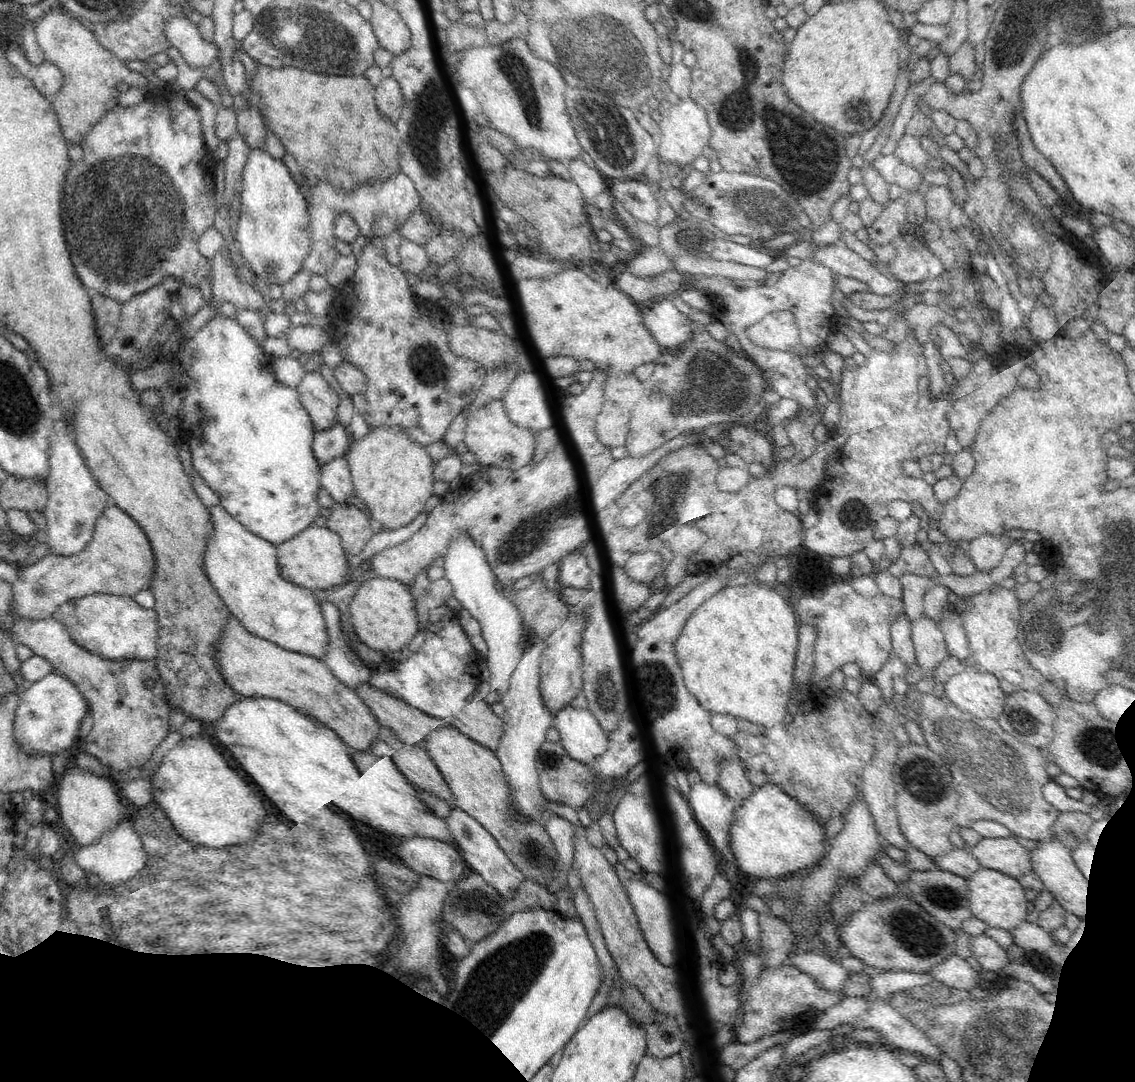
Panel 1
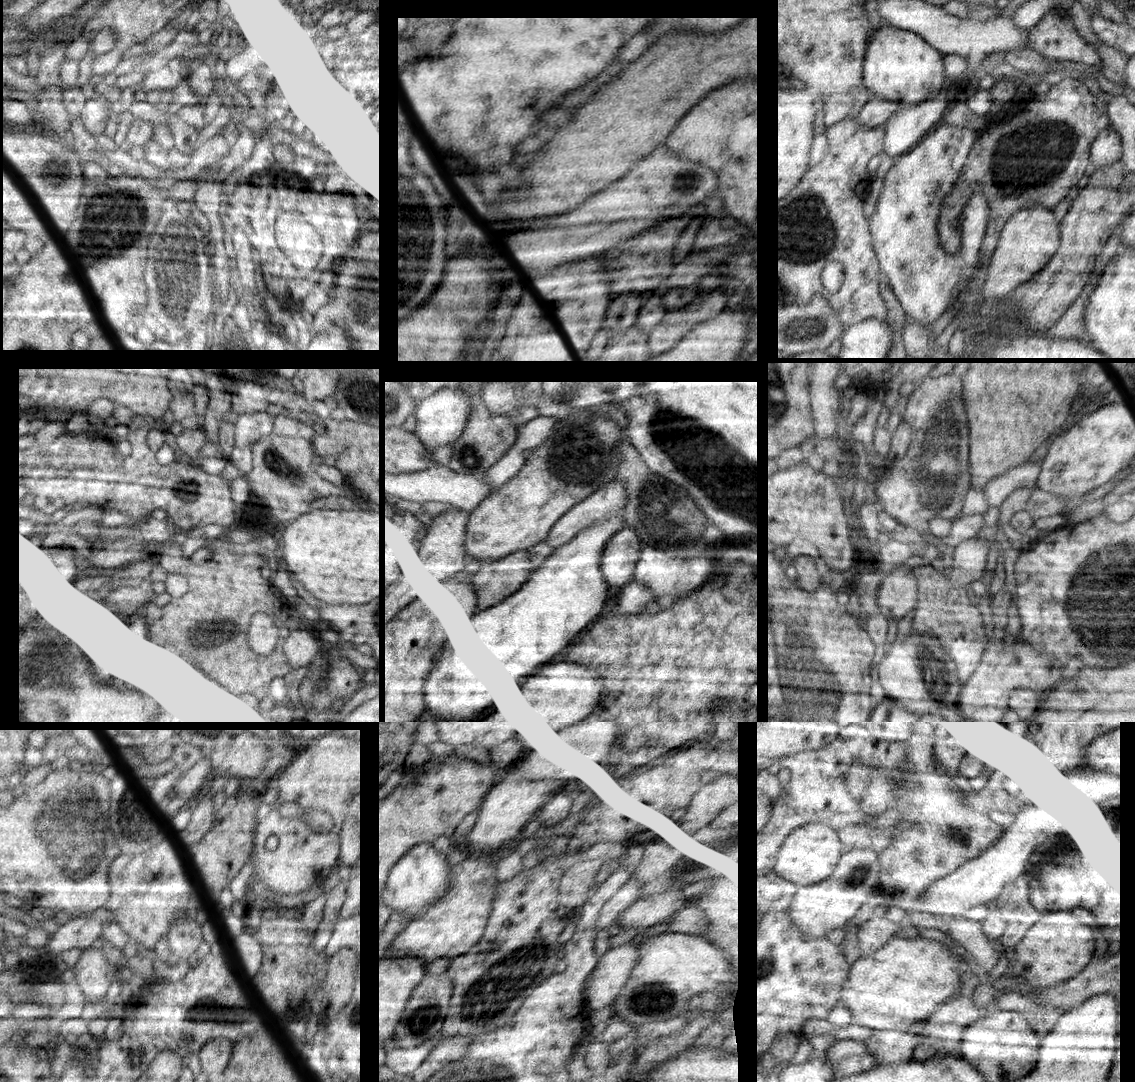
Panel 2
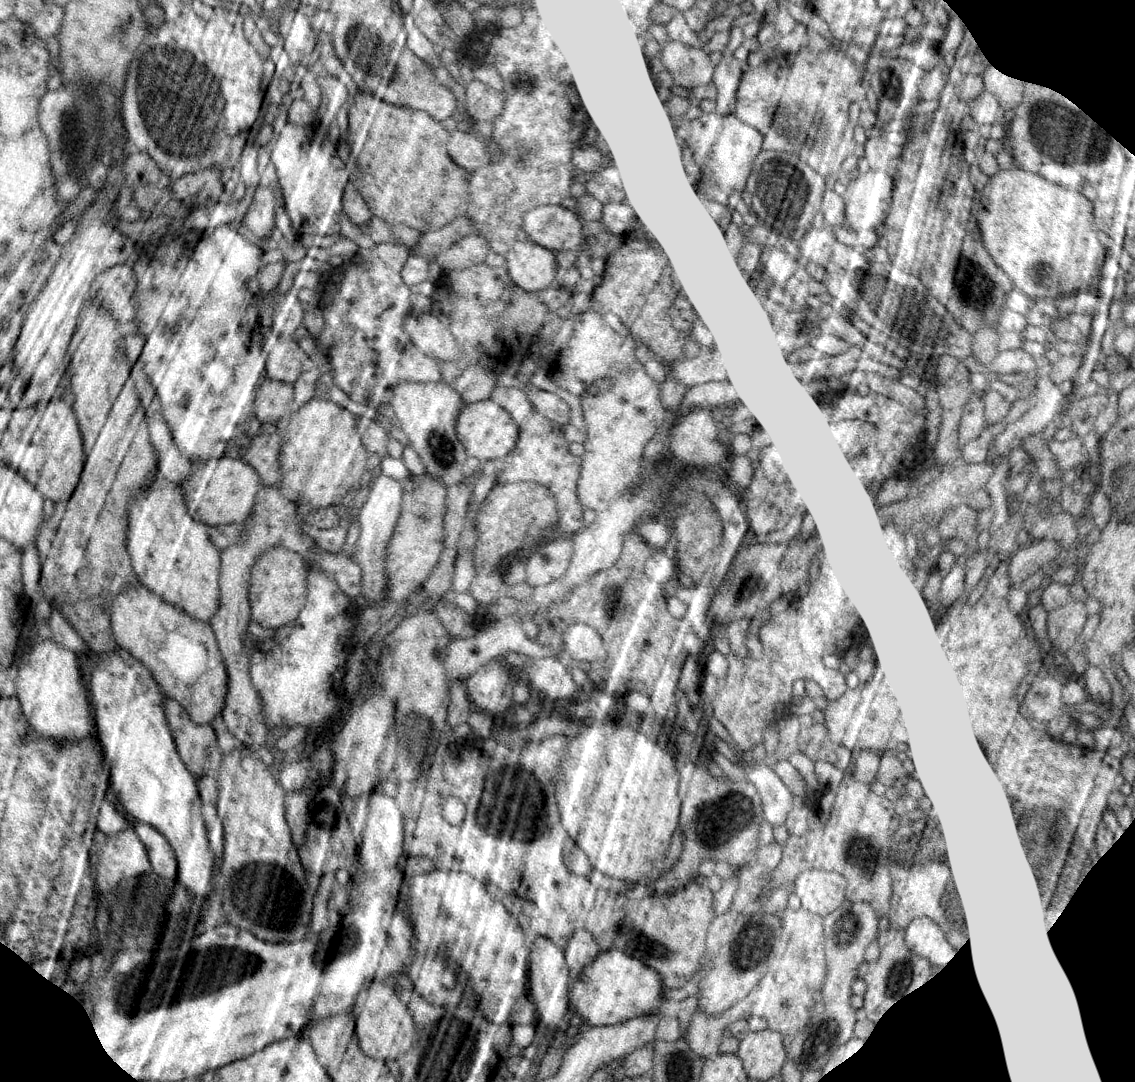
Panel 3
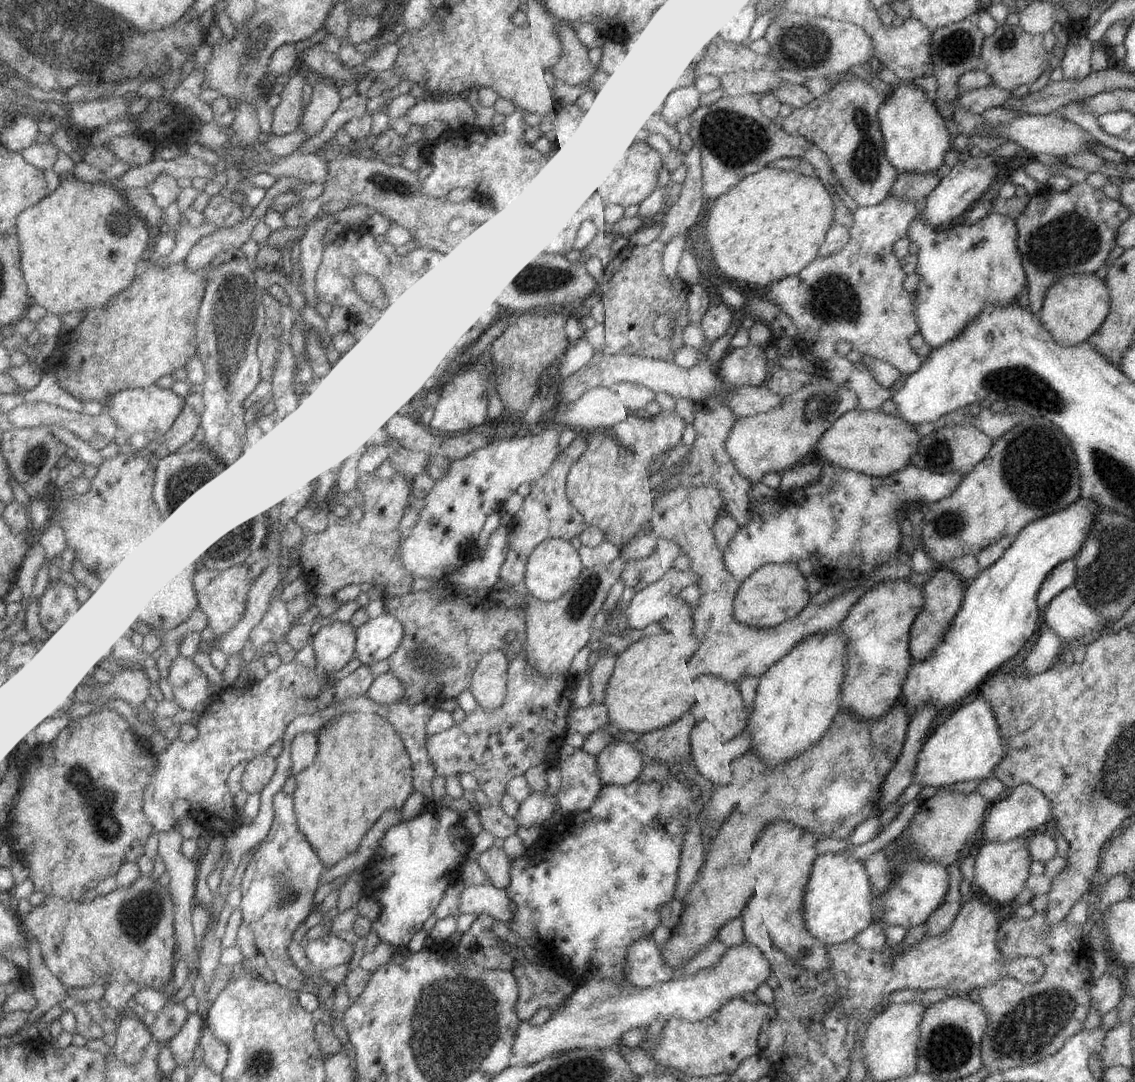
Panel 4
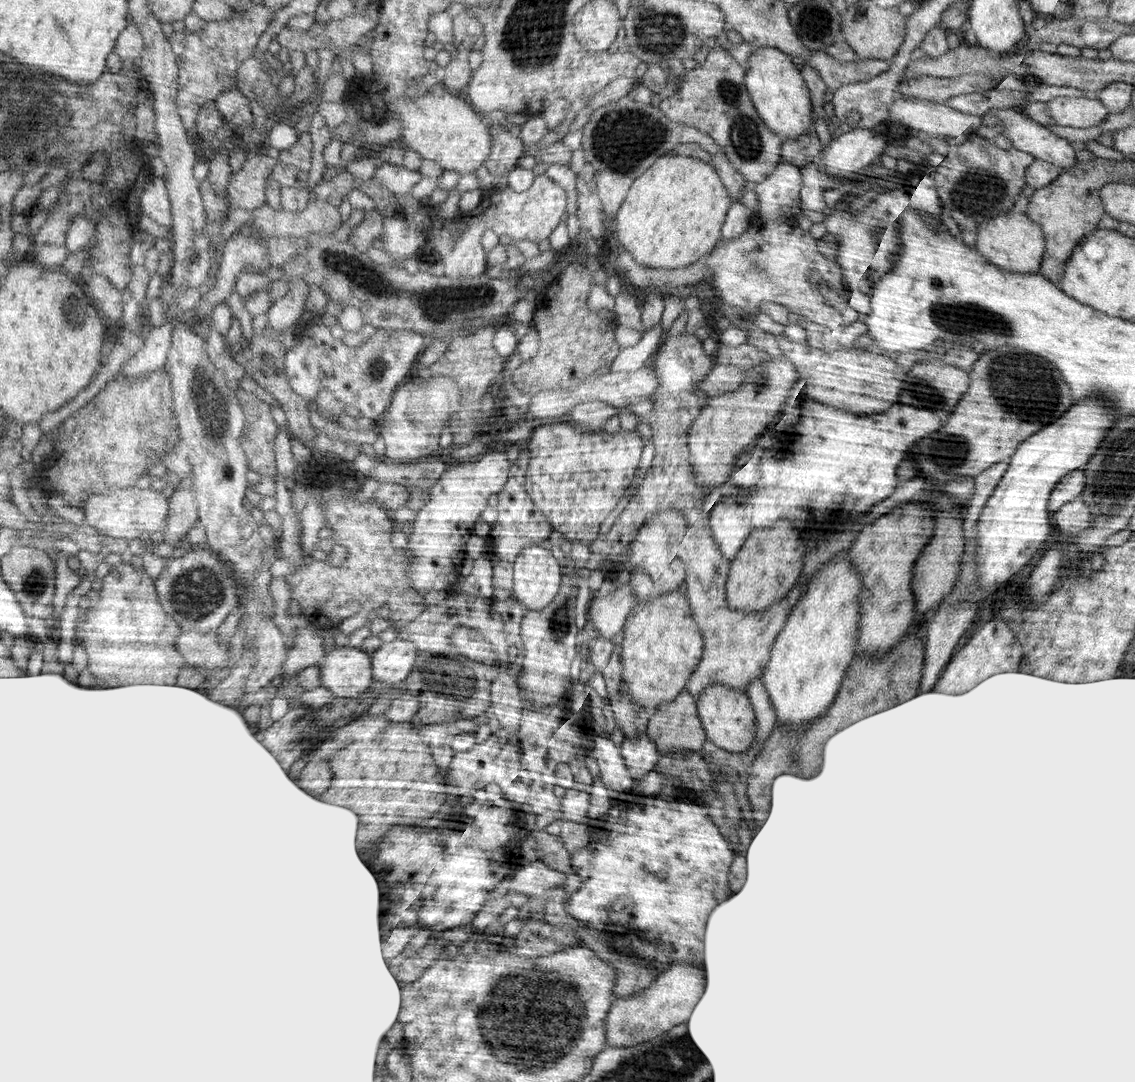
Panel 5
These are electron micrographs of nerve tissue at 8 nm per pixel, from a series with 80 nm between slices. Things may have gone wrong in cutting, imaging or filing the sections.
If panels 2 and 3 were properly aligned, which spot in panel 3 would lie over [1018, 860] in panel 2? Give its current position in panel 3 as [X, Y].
[364, 599]

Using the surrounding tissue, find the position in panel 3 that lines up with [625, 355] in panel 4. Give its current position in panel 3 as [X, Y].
[584, 586]

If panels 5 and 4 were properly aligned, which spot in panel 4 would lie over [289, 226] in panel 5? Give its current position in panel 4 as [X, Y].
[346, 152]

